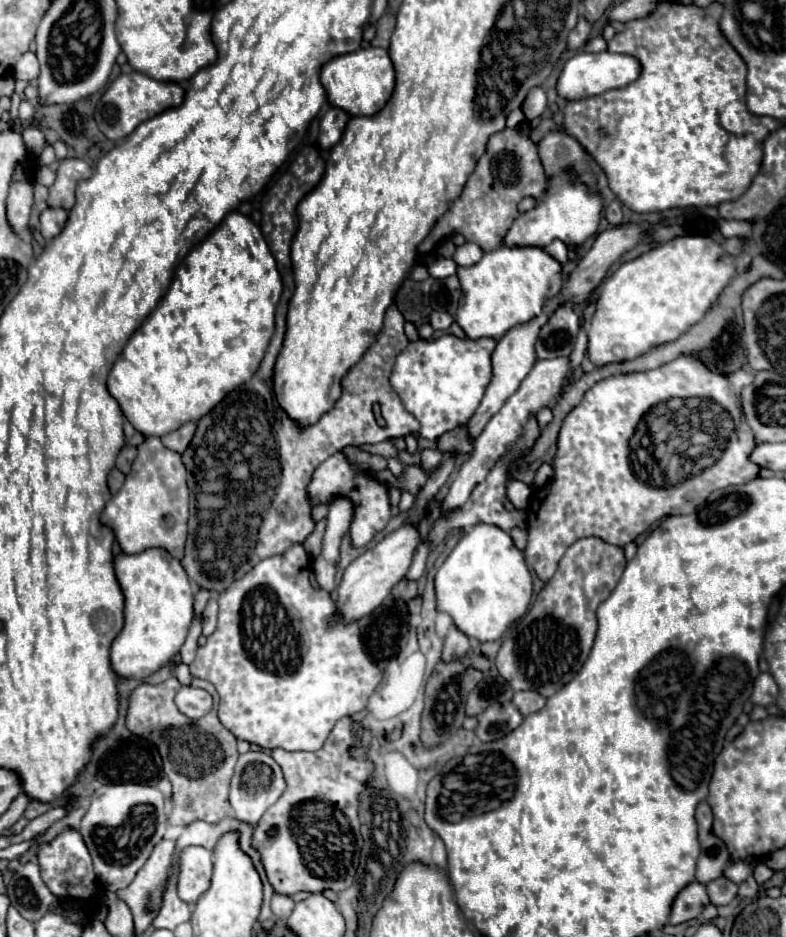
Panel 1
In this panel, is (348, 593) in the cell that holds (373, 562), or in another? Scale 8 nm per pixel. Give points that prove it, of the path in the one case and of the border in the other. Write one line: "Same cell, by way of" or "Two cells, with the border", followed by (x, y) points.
Same cell, by way of (370, 567), (354, 577), (347, 589)

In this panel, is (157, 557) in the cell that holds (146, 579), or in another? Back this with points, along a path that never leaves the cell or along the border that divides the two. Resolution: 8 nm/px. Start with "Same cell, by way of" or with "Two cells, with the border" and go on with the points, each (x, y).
Same cell, by way of (144, 577), (154, 576)

